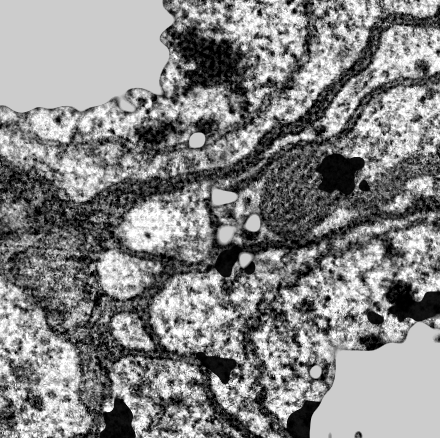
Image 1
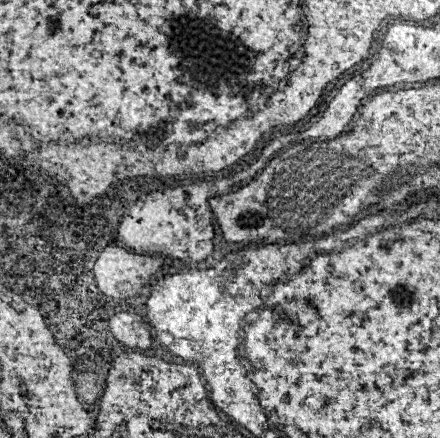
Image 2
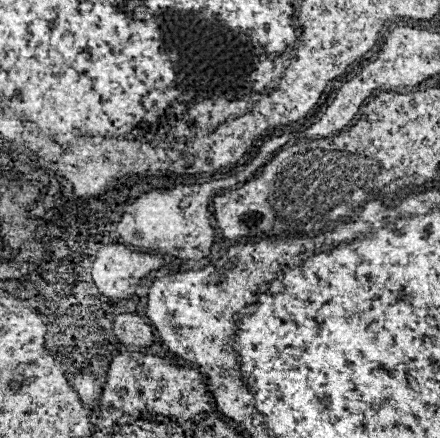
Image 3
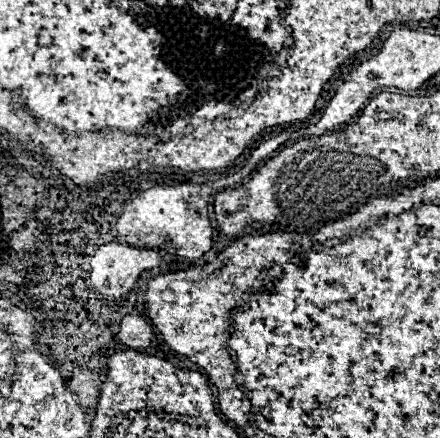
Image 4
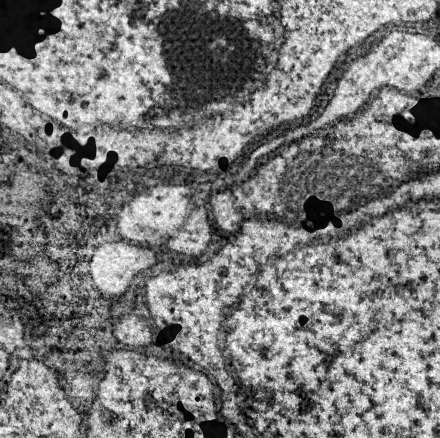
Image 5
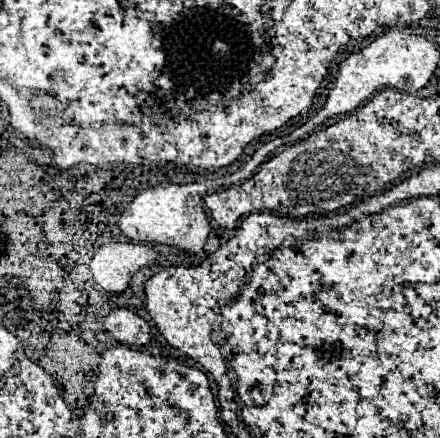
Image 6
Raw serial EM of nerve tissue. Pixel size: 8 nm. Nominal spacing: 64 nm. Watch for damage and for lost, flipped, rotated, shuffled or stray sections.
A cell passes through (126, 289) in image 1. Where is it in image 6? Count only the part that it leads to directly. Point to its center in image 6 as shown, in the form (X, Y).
(114, 265)

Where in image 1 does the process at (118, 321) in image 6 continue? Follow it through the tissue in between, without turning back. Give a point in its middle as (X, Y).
(128, 329)

